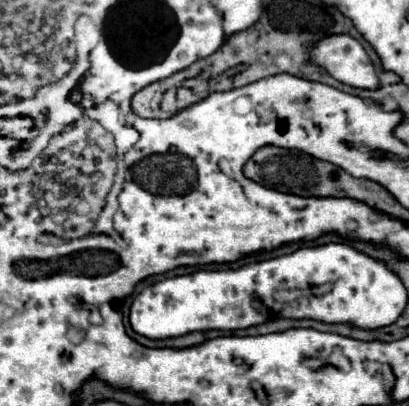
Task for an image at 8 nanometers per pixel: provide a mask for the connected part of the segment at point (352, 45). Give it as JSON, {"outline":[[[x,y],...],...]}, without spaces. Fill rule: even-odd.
{"outline":[[[348,34],[320,40],[312,48],[312,60],[342,84],[362,90],[378,90],[382,86],[362,44]]]}

